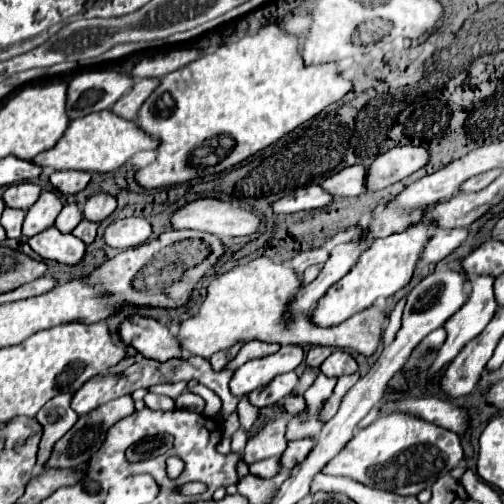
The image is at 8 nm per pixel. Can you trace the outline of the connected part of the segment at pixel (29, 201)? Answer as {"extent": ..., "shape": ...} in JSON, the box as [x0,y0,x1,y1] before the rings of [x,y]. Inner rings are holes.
{"extent":[4,182,40,210],"shape":[[[18,182],[18,184],[10,184],[4,190],[4,202],[10,208],[22,208],[28,210],[40,196],[40,186],[34,182]]]}

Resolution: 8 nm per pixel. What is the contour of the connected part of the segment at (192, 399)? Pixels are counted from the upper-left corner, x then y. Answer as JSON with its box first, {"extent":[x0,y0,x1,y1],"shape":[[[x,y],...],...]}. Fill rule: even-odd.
{"extent":[176,392,204,414],"shape":[[[184,392],[184,394],[178,396],[178,400],[176,400],[176,408],[188,408],[188,410],[194,410],[194,412],[200,414],[204,410],[204,400],[202,400],[200,396],[194,396],[194,394]]]}

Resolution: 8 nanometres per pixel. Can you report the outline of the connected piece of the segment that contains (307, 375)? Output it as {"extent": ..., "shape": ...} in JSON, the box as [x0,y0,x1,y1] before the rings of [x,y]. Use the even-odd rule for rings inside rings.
{"extent":[294,366,320,396],"shape":[[[306,366],[304,372],[302,372],[302,376],[300,376],[300,384],[298,384],[298,388],[294,390],[294,394],[296,394],[296,396],[302,396],[302,394],[310,388],[310,384],[316,380],[318,374],[320,374],[318,368],[310,368],[310,366]]]}

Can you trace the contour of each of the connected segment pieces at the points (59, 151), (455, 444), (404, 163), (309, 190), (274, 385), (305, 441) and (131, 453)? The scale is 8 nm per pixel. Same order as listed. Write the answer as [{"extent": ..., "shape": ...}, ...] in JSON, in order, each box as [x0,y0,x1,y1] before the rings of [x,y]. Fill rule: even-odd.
[{"extent":[32,110,158,172],"shape":[[[102,110],[102,112],[94,112],[94,114],[72,120],[62,140],[54,148],[38,154],[32,162],[52,170],[112,172],[112,170],[118,170],[122,164],[126,164],[136,152],[156,150],[156,148],[158,148],[158,140],[150,138],[150,134],[138,128],[136,122],[116,116],[112,110]]]},{"extent":[324,412,464,496],"shape":[[[392,412],[382,414],[368,428],[356,432],[356,436],[344,446],[344,450],[326,464],[324,474],[334,476],[350,476],[366,486],[398,492],[402,496],[410,496],[410,490],[416,494],[424,488],[430,488],[438,476],[448,474],[464,460],[464,450],[458,434],[438,428],[414,414]],[[438,460],[438,470],[436,470]]]},{"extent":[366,146,428,190],"shape":[[[396,146],[386,154],[380,154],[370,166],[366,186],[370,190],[386,188],[402,178],[418,172],[428,164],[428,150],[422,146]]]},{"extent":[272,184,334,214],"shape":[[[318,184],[312,186],[304,186],[298,188],[272,204],[272,210],[276,214],[288,214],[288,212],[302,212],[302,210],[312,210],[312,208],[322,208],[326,204],[330,204],[334,200],[334,196],[330,196],[330,192],[326,192],[324,188],[320,188]]]},{"extent":[248,372,298,408],"shape":[[[288,372],[288,374],[276,376],[266,388],[250,392],[248,399],[252,405],[264,408],[264,406],[270,406],[270,404],[282,400],[284,396],[288,396],[296,388],[296,384],[298,384],[296,372]]]},{"extent":[282,438,314,468],"shape":[[[302,438],[302,440],[294,440],[288,442],[288,448],[282,456],[282,466],[284,468],[294,468],[298,462],[302,462],[308,452],[314,448],[314,438]]]},{"extent":[126,434,172,462],"shape":[[[168,434],[144,438],[144,440],[136,442],[134,446],[130,446],[126,450],[126,460],[130,460],[130,462],[148,460],[148,458],[154,458],[154,456],[170,452],[170,448],[172,448],[172,438]]]}]

